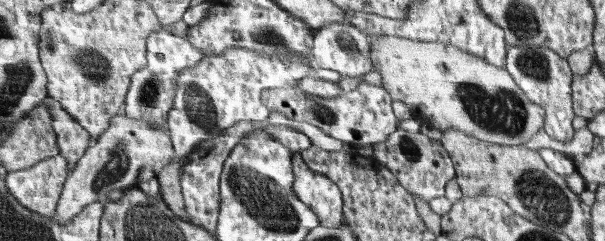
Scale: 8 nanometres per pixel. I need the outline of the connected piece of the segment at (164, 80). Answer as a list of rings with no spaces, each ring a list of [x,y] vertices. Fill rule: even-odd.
[[[166,27],[153,33],[148,40],[148,63],[132,77],[125,114],[129,118],[151,122],[157,130],[168,129],[169,112],[174,107],[176,91],[179,88],[179,74],[187,67],[197,66],[197,62],[205,56],[207,55],[201,53],[201,49],[193,47],[185,37],[174,35],[167,31]]]

